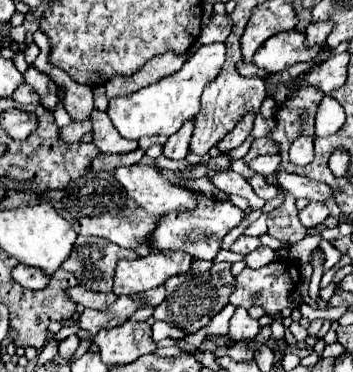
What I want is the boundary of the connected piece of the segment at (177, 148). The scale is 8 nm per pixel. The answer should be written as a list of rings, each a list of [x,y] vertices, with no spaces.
[[[186,122],[186,126],[182,126],[182,130],[178,130],[178,134],[170,136],[168,142],[164,144],[162,156],[172,158],[172,160],[182,160],[188,154],[188,144],[190,144],[190,134],[194,130],[192,126],[194,122]]]

